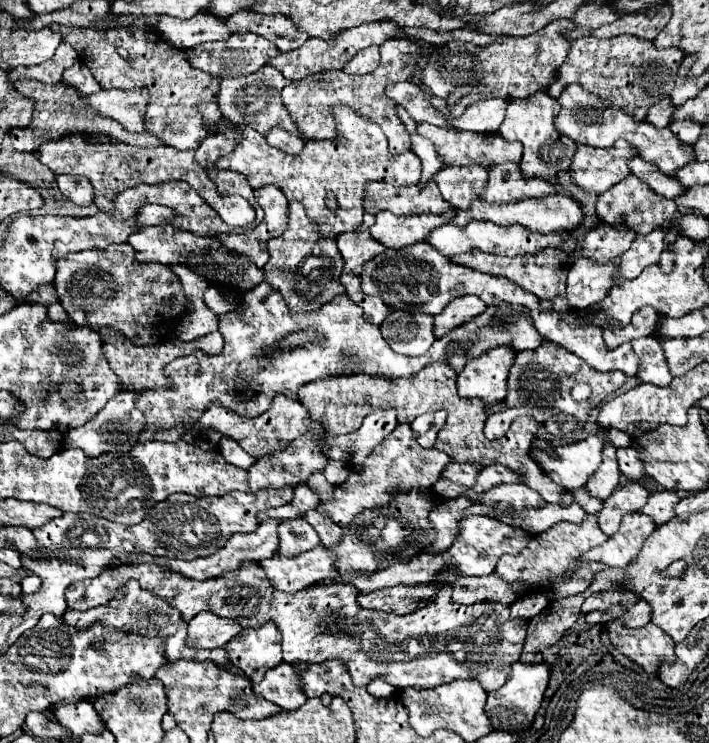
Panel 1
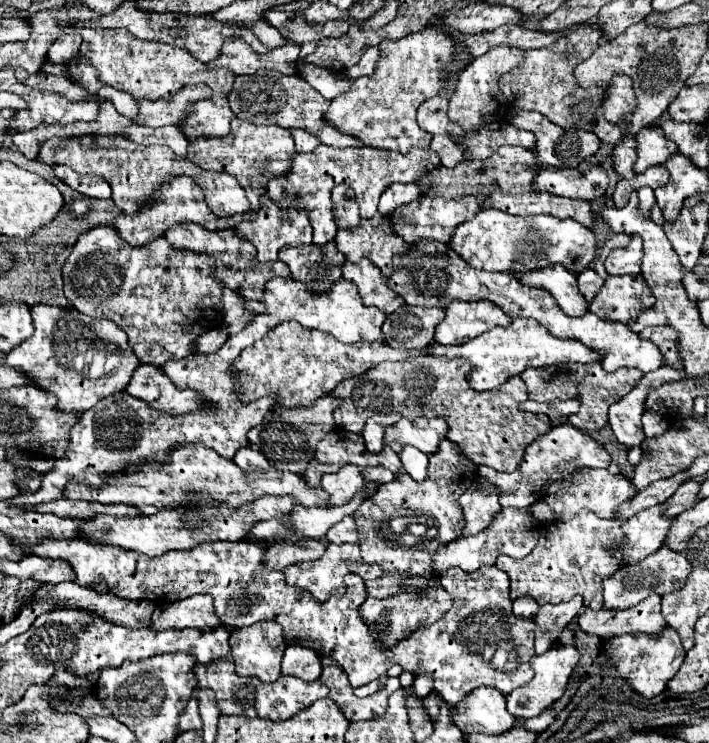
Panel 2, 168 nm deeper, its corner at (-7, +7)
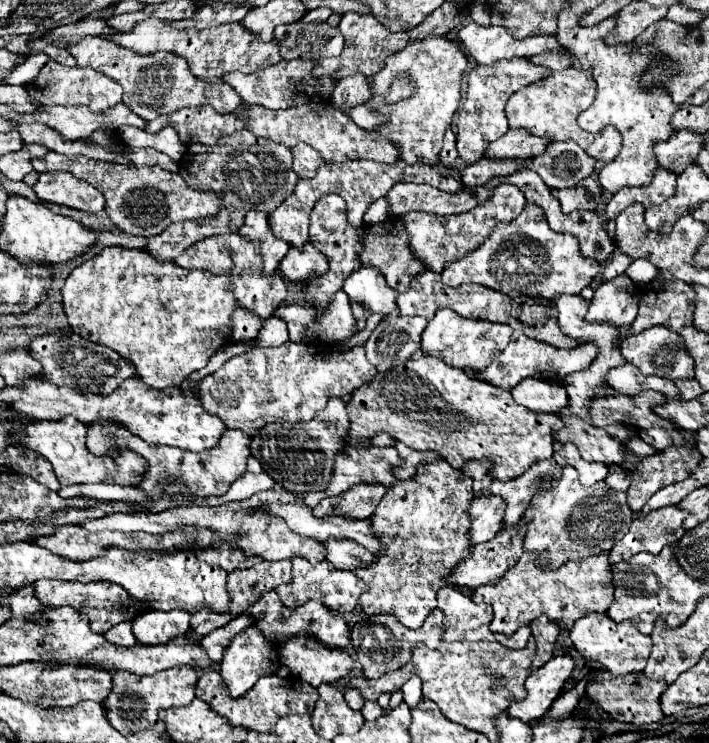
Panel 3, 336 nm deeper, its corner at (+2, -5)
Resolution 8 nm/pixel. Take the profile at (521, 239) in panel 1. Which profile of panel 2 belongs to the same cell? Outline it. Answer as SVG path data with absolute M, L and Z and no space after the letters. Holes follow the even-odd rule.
M486 208L480 210L474 220L460 224L454 230L450 248L462 256L472 268L492 272L526 272L548 264L564 264L570 272L578 274L592 264L596 256L596 238L590 228L576 220L560 220L548 214L540 216L512 216L508 212Z

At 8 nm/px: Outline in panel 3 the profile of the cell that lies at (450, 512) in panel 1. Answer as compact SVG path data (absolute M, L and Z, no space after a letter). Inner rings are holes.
M481 496L473 498L469 514L471 514L471 544L481 544L491 540L503 528L505 500L499 496Z

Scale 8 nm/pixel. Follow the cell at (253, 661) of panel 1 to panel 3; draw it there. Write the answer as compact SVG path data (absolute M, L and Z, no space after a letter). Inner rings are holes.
M251 626L247 630L243 630L241 634L237 634L233 638L233 642L229 644L229 648L225 648L223 652L223 660L219 664L219 674L223 678L223 682L227 684L229 688L229 694L233 698L239 698L243 696L249 688L255 686L255 682L261 678L261 676L269 676L269 674L275 674L277 672L277 666L279 666L279 658L277 658L277 650L275 646L261 634L261 630L257 626Z

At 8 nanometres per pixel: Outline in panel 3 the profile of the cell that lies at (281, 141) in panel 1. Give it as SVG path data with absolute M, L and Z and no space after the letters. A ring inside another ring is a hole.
M297 144L297 148L293 148L293 170L301 178L313 178L323 162L325 160L307 144Z

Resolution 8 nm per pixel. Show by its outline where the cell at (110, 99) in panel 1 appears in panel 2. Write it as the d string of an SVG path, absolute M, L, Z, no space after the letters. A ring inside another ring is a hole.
M196 84L190 88L182 88L174 100L136 100L138 116L134 116L134 124L158 128L158 126L178 126L188 114L188 106L194 100L210 98L210 88L206 84Z

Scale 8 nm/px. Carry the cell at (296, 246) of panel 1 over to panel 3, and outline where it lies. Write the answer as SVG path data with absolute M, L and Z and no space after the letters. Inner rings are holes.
M311 244L305 248L289 248L279 264L279 272L291 282L305 282L307 276L321 276L329 268L327 258Z

